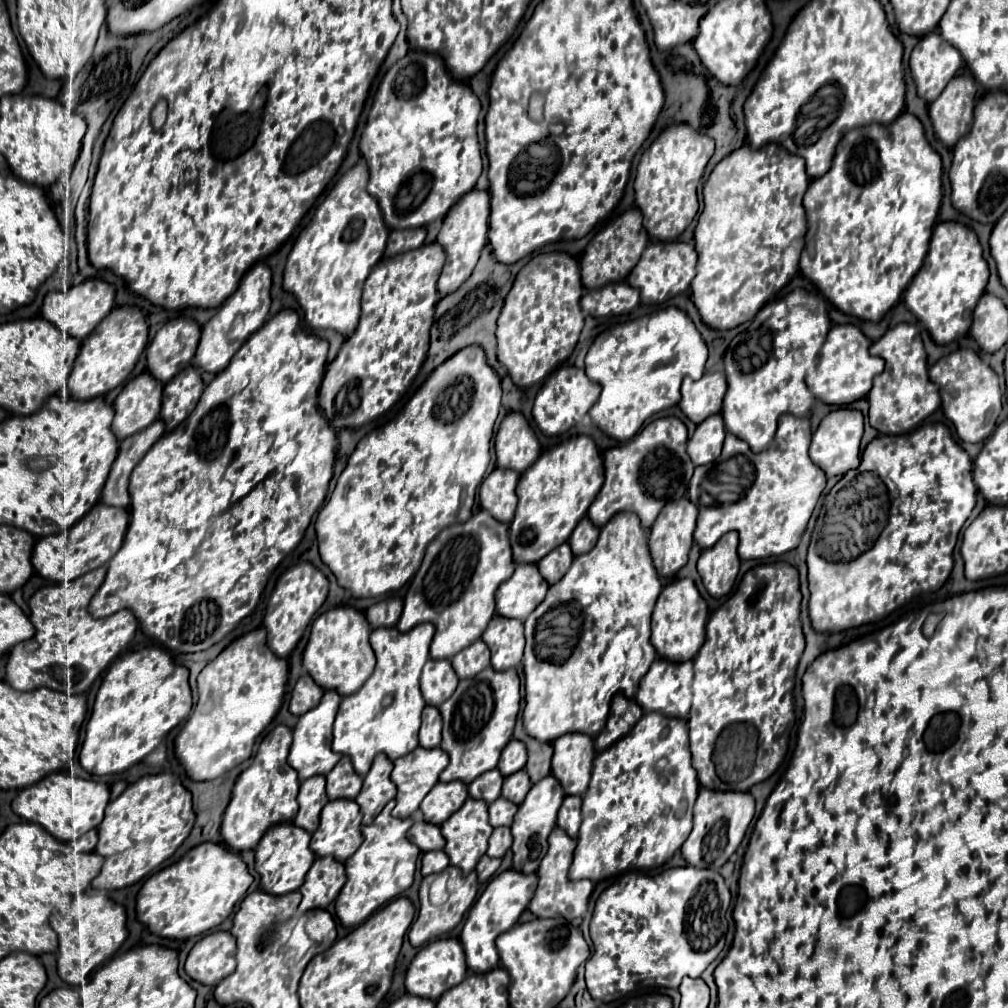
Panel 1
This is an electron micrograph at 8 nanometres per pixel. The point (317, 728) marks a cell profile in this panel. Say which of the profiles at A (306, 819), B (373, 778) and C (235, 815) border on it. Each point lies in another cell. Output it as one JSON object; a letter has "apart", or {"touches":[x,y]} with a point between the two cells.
{"A":{"touches":[313,776]},"B":"apart","C":{"touches":[288,755]}}

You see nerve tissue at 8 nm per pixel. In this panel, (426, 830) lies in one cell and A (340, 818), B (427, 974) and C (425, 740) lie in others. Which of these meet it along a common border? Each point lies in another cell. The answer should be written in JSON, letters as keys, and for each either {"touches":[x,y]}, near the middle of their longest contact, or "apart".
{"A":"apart","B":"apart","C":"apart"}

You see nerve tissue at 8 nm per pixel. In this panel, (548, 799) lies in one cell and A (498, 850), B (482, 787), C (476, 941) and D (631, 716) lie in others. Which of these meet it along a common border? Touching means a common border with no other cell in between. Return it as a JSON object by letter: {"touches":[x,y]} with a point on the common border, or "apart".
{"A":{"touches":[512,837]},"B":"apart","C":{"touches":[522,872]},"D":"apart"}

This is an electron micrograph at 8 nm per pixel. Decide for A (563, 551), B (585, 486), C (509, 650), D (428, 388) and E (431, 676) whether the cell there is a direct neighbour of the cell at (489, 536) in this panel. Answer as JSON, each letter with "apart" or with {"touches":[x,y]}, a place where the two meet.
{"A":"apart","B":{"touches":[510,545]},"C":{"touches":[486,625]},"D":{"touches":[432,540]},"E":{"touches":[440,659]}}

